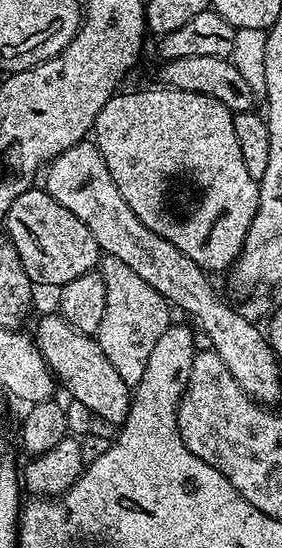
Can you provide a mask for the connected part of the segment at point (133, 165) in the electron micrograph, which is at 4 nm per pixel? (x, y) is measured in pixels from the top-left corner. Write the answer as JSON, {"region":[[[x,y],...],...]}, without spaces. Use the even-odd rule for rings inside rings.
{"region":[[[157,87],[143,92],[122,90],[114,95],[96,118],[93,139],[108,166],[108,174],[112,174],[112,182],[116,182],[124,202],[132,206],[136,218],[140,218],[148,230],[172,242],[176,250],[188,254],[188,258],[207,273],[225,273],[242,253],[248,228],[256,218],[259,181],[254,180],[244,166],[244,157],[236,142],[234,113],[216,102],[216,98]]]}

